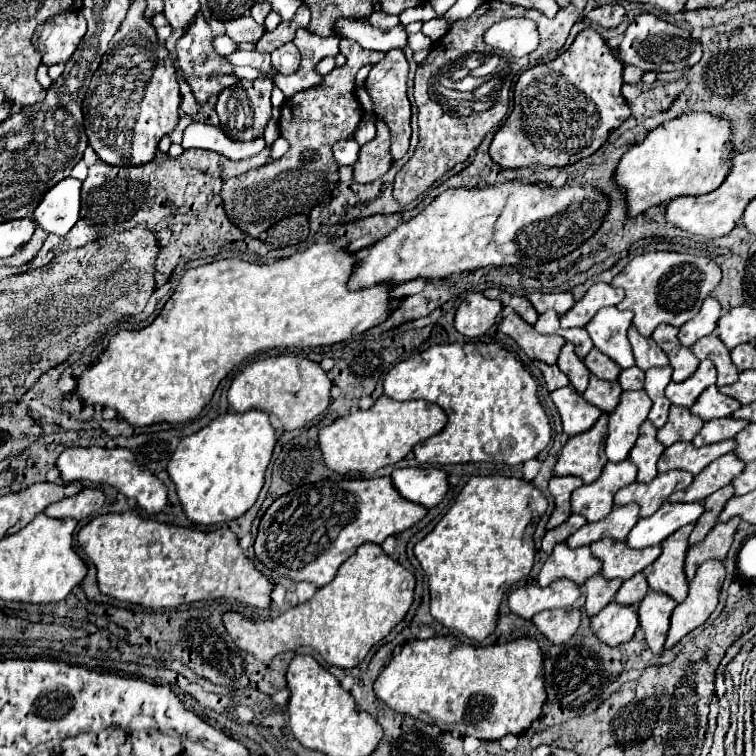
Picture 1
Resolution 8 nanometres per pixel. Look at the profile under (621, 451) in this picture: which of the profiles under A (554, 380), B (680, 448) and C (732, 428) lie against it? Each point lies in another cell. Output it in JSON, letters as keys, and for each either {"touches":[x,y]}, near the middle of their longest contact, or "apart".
{"A":"apart","B":"apart","C":"apart"}

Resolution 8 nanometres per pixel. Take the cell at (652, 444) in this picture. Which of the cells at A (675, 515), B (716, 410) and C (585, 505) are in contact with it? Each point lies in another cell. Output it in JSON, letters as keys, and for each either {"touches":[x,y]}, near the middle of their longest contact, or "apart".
{"A":"apart","B":"apart","C":{"touches":[636,467]}}

